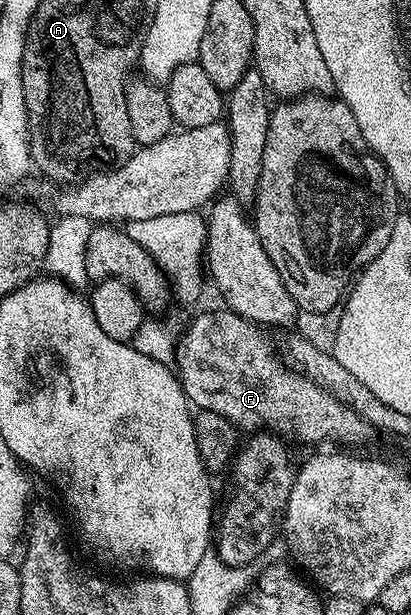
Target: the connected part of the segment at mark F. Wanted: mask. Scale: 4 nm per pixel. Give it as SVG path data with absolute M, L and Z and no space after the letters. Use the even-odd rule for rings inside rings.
M229 309L221 310L206 311L196 316L182 339L180 335L180 346L176 351L178 380L182 382L186 398L197 410L220 413L220 417L228 417L228 421L246 433L258 433L265 429L282 437L294 434L302 443L322 443L325 439L331 439L334 443L347 443L350 449L357 448L354 447L357 443L369 441L372 428L368 421L359 417L322 384L314 382L297 369L278 364L274 349L262 336L263 328L259 324L251 323L243 315Z

